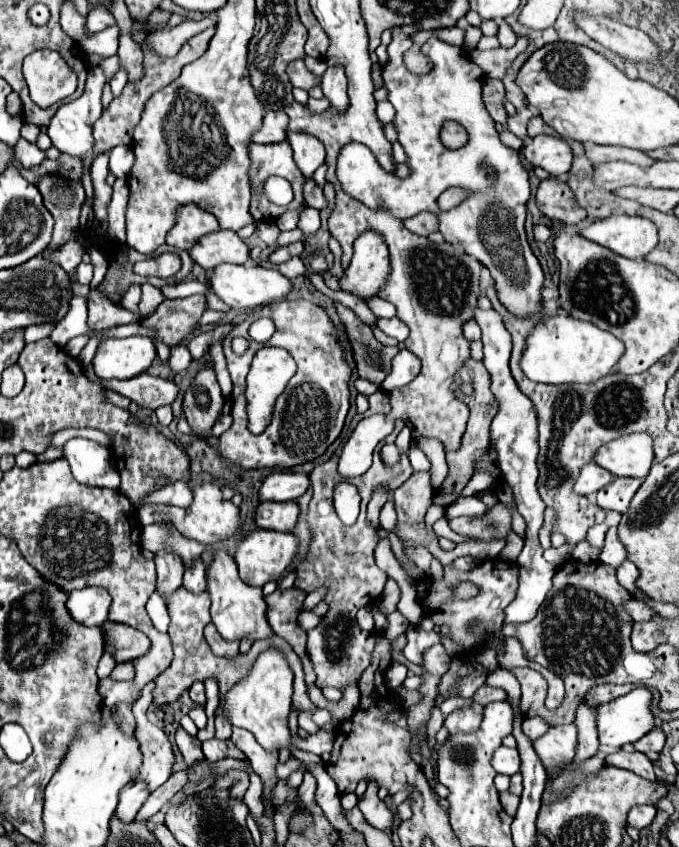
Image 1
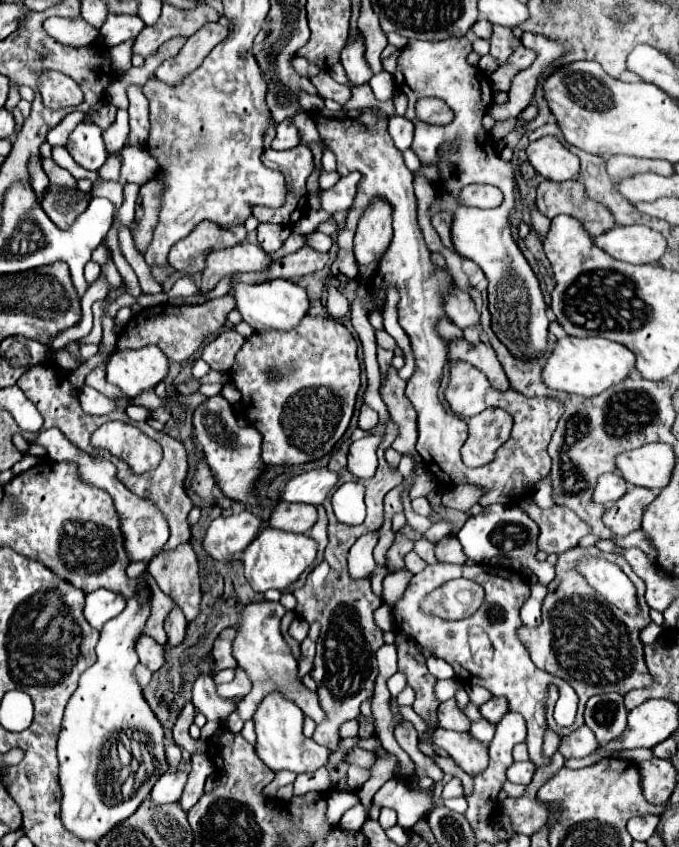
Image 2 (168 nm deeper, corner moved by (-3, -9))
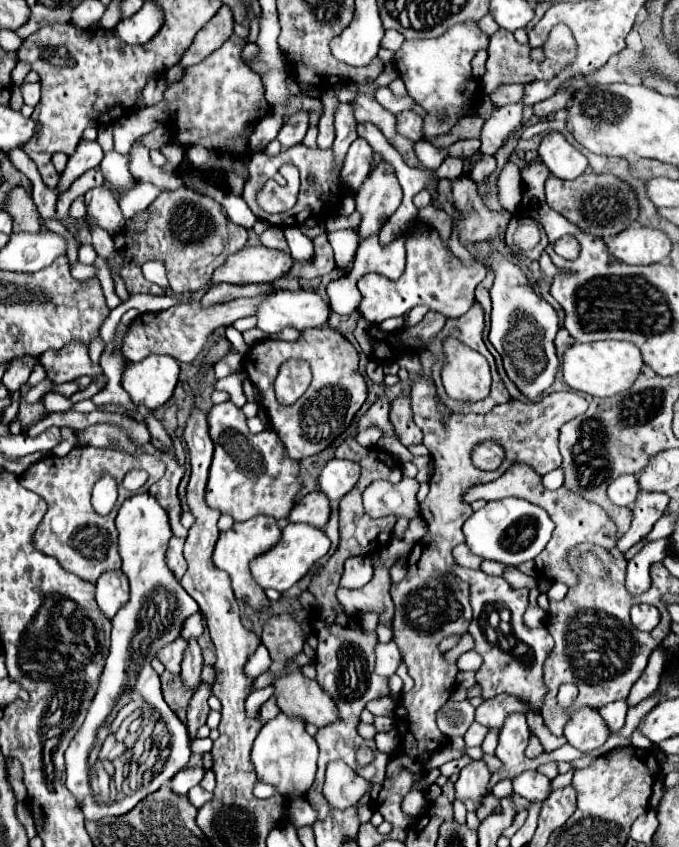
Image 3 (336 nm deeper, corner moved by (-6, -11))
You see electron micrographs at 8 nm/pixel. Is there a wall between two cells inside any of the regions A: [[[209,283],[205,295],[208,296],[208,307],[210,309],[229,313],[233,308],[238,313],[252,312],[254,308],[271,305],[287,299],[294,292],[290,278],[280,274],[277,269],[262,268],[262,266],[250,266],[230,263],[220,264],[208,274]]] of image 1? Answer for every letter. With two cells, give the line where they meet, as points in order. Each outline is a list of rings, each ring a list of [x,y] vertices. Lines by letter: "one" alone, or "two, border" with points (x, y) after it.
A: two, border (208, 284), (219, 297), (230, 309)

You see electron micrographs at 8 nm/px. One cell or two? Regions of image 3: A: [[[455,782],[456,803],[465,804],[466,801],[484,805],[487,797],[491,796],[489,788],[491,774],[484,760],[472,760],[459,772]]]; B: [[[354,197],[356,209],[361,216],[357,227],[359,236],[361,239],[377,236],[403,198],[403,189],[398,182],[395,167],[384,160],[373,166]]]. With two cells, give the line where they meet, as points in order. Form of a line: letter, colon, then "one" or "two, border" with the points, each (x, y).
A: one
B: one

